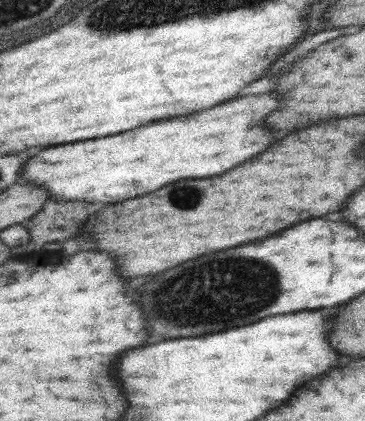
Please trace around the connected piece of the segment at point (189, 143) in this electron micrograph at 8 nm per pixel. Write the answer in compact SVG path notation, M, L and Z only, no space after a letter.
M251 95L233 99L203 113L197 111L187 117L161 120L155 125L145 125L143 129L119 133L109 137L109 141L107 137L101 137L78 141L75 145L49 147L25 163L20 181L45 186L49 200L57 202L83 199L93 203L117 203L147 195L179 179L223 175L255 155L265 153L269 149L269 141L271 145L275 143L275 135L271 131L269 139L269 129L263 119L277 111L281 103L281 95Z

